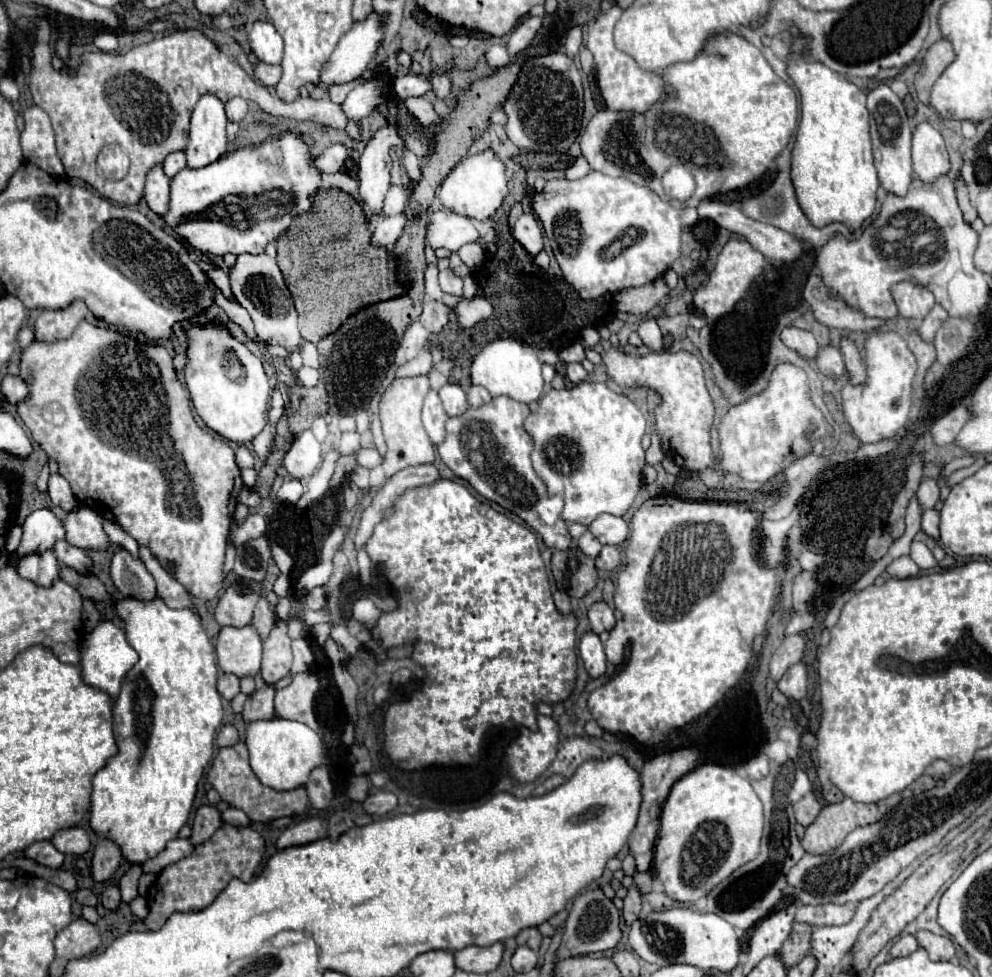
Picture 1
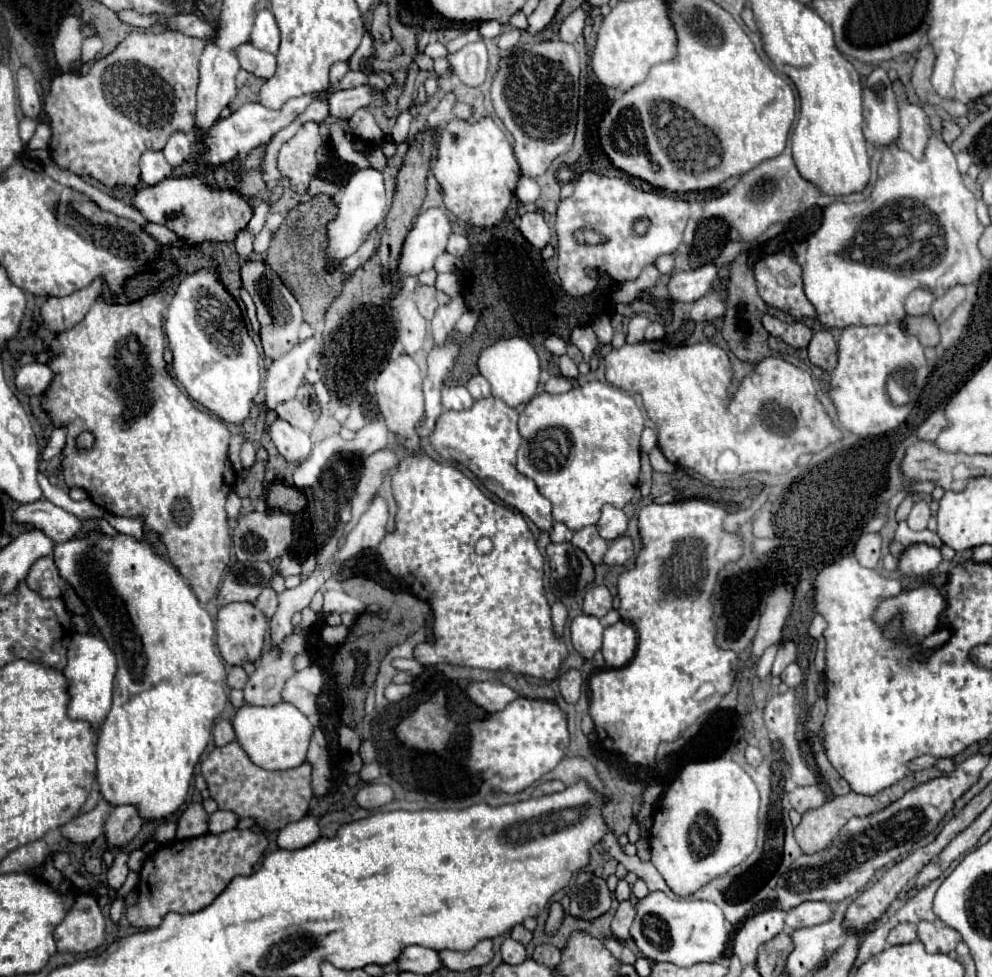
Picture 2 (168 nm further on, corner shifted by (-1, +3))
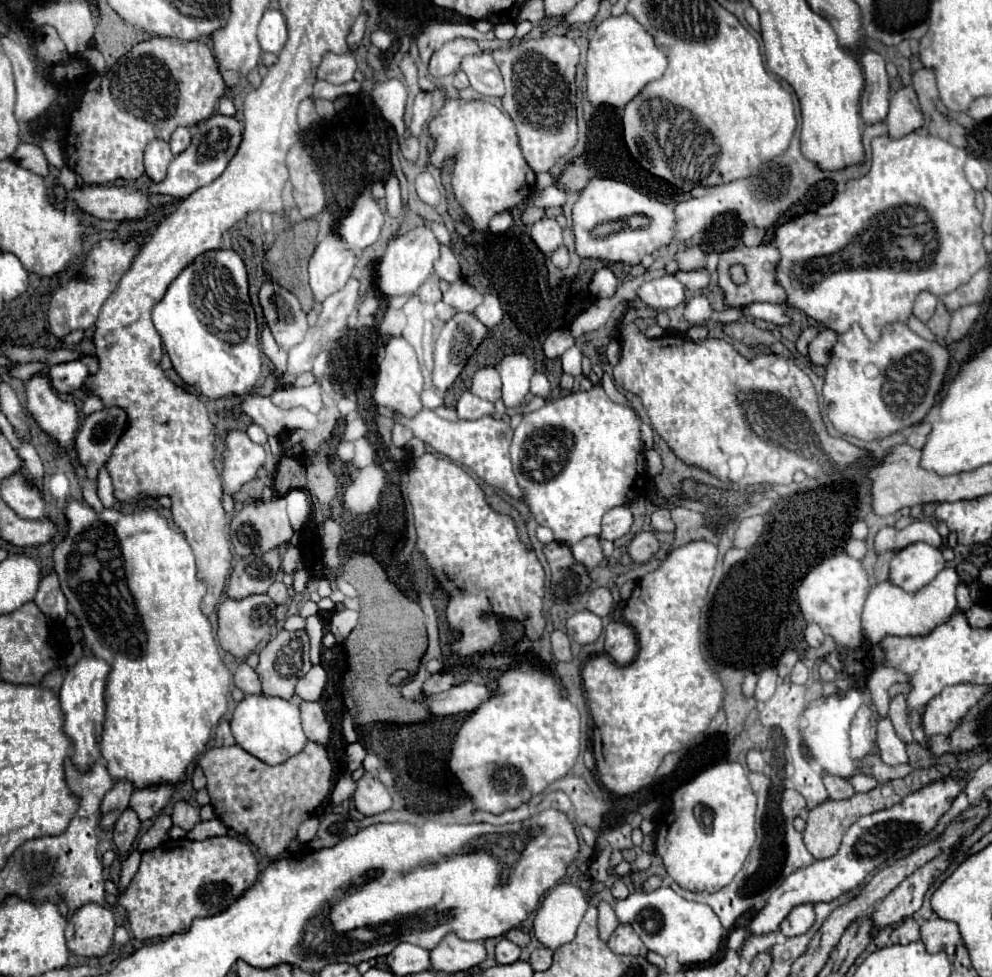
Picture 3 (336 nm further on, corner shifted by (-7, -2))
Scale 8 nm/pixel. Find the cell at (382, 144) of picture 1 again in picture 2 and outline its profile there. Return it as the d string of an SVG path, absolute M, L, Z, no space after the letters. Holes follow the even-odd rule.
M376 168L358 170L342 192L342 198L338 202L336 220L328 224L328 238L330 238L328 256L338 262L346 260L350 254L354 254L362 246L368 232L384 222L384 218L386 218L386 190L384 190L382 172Z

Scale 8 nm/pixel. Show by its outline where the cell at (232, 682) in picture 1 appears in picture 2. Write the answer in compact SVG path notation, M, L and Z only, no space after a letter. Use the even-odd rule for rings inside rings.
M234 666L230 672L228 672L228 686L230 688L244 688L246 686L246 672L240 668L240 666Z

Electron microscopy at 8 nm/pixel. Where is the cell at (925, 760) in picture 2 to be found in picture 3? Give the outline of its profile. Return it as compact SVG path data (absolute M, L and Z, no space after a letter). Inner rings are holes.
M852 687L844 695L830 693L828 697L818 697L804 707L802 719L806 719L808 725L800 731L800 735L802 735L802 741L804 741L812 761L820 767L822 775L836 775L842 779L848 779L852 775L870 775L870 777L878 779L880 783L886 783L890 779L906 777L912 771L912 767L908 763L898 765L898 767L888 767L882 763L882 759L878 755L866 755L862 759L854 759L850 755L850 745L848 745L850 743L850 739L848 739L850 723L852 723L856 711L860 707L868 707L868 705L872 705L870 689L868 687Z

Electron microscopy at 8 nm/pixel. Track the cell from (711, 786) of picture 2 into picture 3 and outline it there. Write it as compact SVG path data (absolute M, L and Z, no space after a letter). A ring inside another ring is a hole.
M718 763L702 771L690 783L682 785L672 795L672 803L674 803L674 809L658 825L656 853L662 857L668 877L672 877L682 889L716 893L718 889L726 887L734 879L734 875L740 871L756 839L756 833L754 833L756 795L750 789L746 769L740 763Z

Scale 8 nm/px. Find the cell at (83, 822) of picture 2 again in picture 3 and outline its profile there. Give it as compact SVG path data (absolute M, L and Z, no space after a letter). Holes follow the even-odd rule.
M128 779L116 781L112 785L112 789L104 795L104 801L102 801L102 827L110 827L116 823L122 809L128 807L132 791L134 791L134 785Z

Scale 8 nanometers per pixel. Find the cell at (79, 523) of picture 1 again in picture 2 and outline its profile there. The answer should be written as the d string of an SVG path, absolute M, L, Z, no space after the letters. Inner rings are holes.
M46 498L36 500L34 504L24 504L16 510L14 520L20 524L32 524L46 532L54 542L68 542L82 530L82 520L64 508L54 506Z

